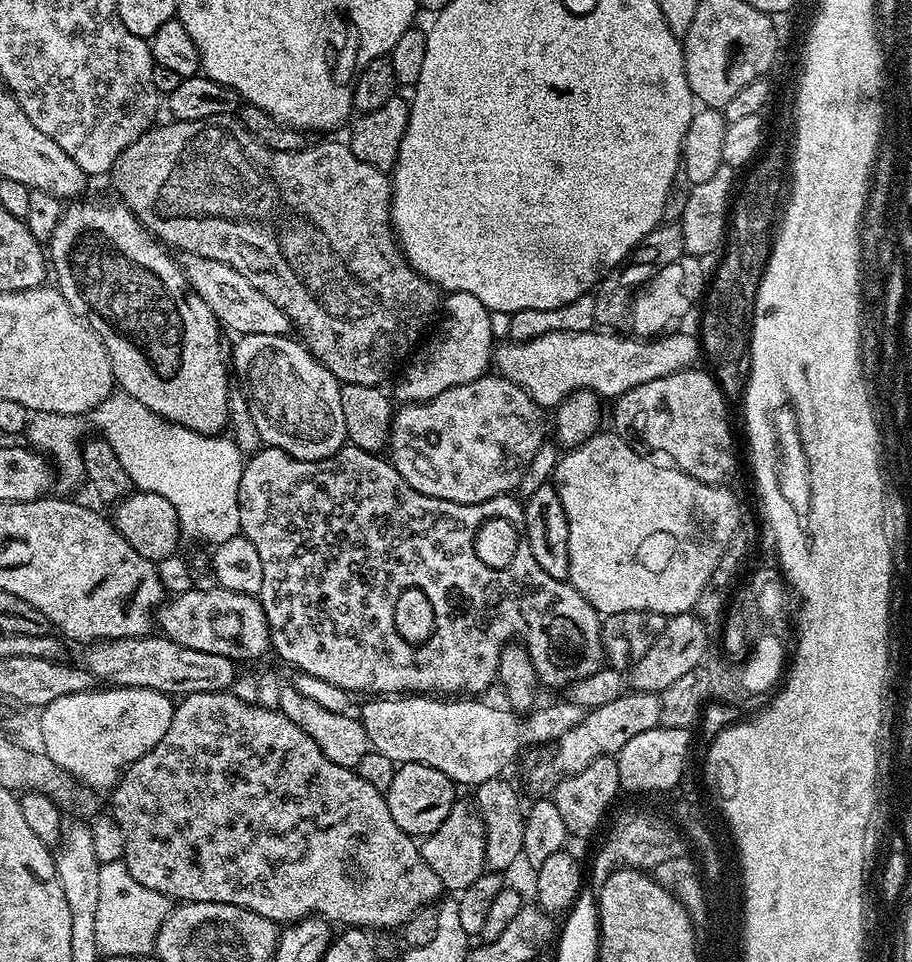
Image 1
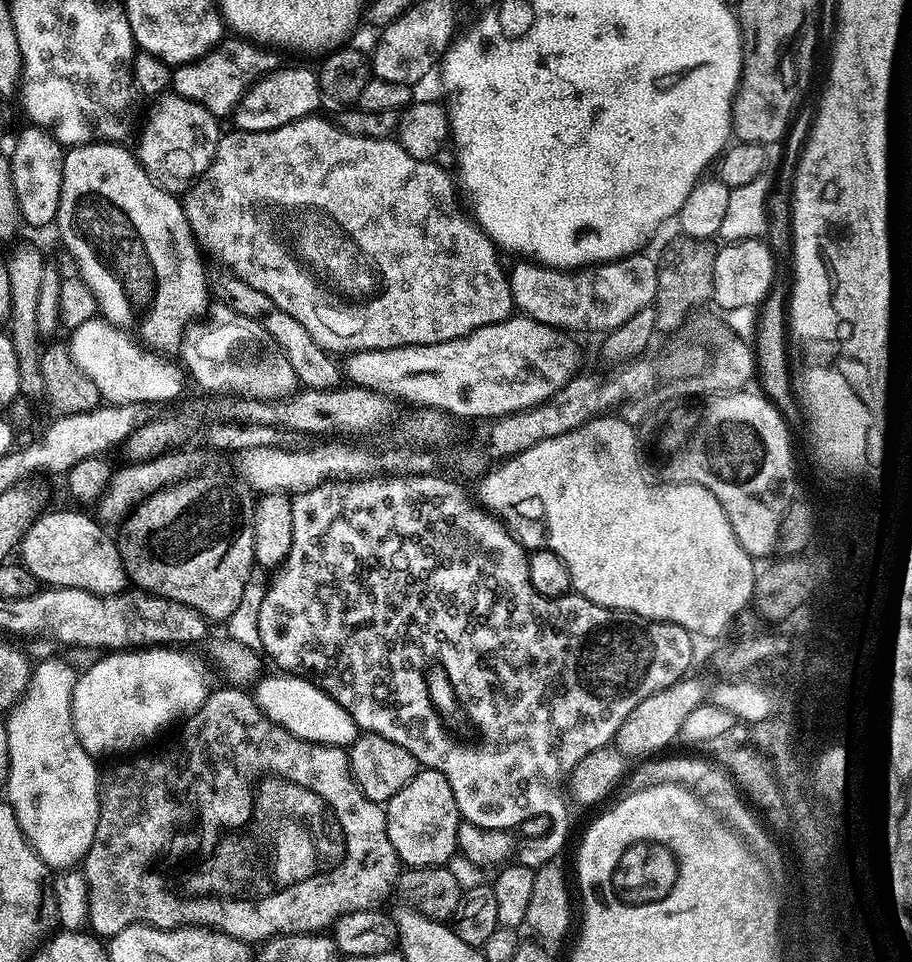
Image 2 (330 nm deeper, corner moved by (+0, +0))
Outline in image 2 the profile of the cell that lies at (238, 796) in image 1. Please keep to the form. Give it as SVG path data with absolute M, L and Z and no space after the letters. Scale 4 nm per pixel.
M220 688L211 691L206 698L206 702L202 705L193 716L183 721L180 737L173 742L169 748L164 748L161 752L156 752L153 756L140 756L137 760L128 760L125 764L117 766L113 772L103 773L102 779L98 784L98 793L100 797L100 813L96 822L96 833L94 834L92 845L82 859L82 875L84 884L88 888L88 912L86 924L89 929L97 937L110 938L114 934L118 934L118 930L126 930L126 926L131 924L148 924L151 928L208 928L221 932L222 934L234 938L235 940L243 940L245 942L263 942L271 940L273 936L298 936L301 934L316 934L321 930L329 929L335 920L342 914L350 914L351 912L362 912L373 907L372 899L380 899L388 890L395 885L397 876L402 871L402 865L394 846L390 846L390 838L386 830L386 818L384 817L385 809L381 805L376 804L372 800L366 799L362 794L362 790L356 785L356 779L352 777L351 769L348 766L348 753L343 748L334 745L311 744L308 741L302 741L291 733L285 731L279 725L267 720L259 707L255 704L253 697L248 696L240 688Z

